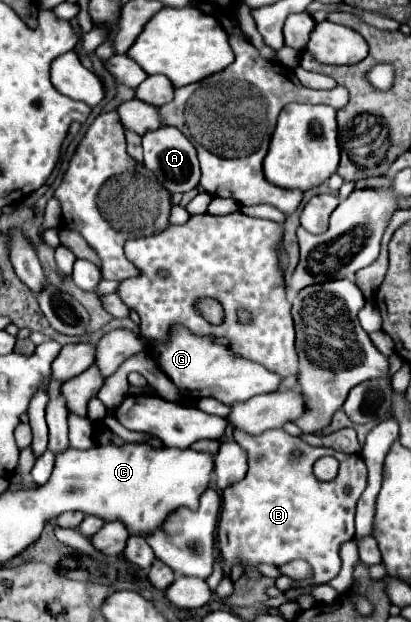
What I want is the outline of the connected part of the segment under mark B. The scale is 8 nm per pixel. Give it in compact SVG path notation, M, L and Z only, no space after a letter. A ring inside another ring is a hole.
M234 430L234 440L248 452L248 464L250 464L250 468L248 468L248 474L246 474L246 478L244 478L242 482L238 482L238 484L234 484L234 486L230 486L230 488L226 488L226 490L222 492L222 510L220 510L220 522L218 522L218 544L220 544L220 550L222 550L222 554L224 554L224 560L226 560L228 564L240 564L240 566L244 568L244 574L246 574L246 570L252 572L258 564L276 564L276 566L282 566L282 564L286 564L286 562L290 562L290 560L302 558L302 560L308 560L308 562L312 564L312 568L314 568L314 578L308 580L308 582L300 582L300 584L326 584L326 582L330 582L332 578L336 578L338 572L340 572L340 554L338 554L338 552L340 552L340 544L346 542L346 540L350 540L350 538L354 538L356 502L358 502L360 494L362 494L364 488L366 488L366 464L364 464L364 460L362 460L358 454L342 454L342 452L336 452L336 450L332 450L332 448L316 448L316 446L310 446L310 444L306 444L302 438L290 436L290 434L284 432L284 430L268 430L268 432L260 434L260 436L252 436L252 434L244 432L244 430ZM294 448L298 448L298 450L302 452L302 458L300 458L300 460L292 460L292 450L294 450ZM322 456L334 456L334 458L340 462L340 472L338 472L338 478L336 478L334 482L322 482L322 480L314 478L312 466L314 466L314 462L316 462L318 458L322 458Z

